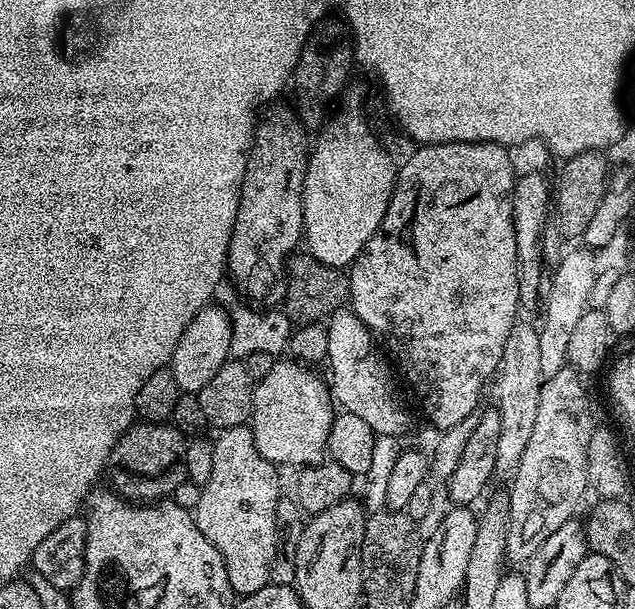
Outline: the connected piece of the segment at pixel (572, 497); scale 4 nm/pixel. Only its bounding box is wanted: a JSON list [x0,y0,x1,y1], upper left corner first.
[508,371,592,551]

